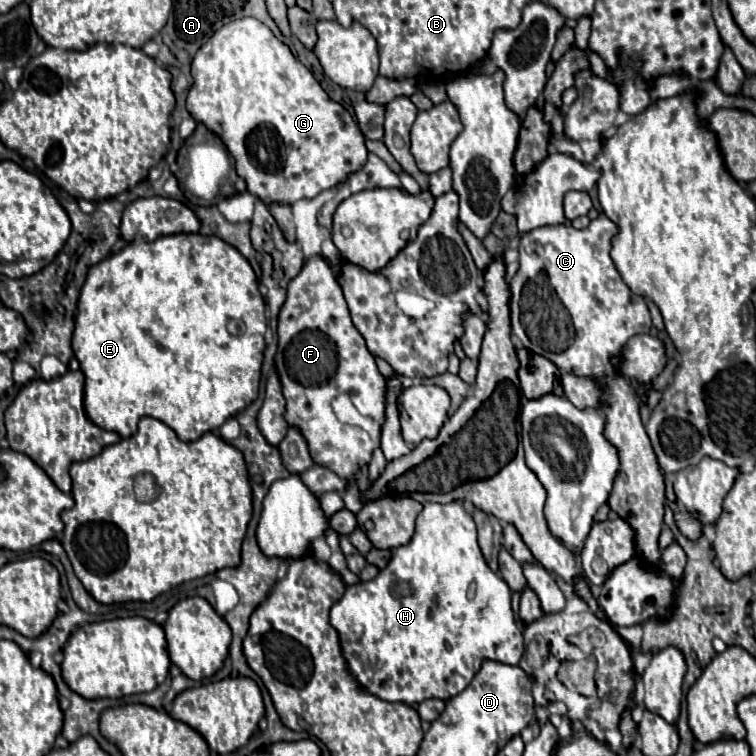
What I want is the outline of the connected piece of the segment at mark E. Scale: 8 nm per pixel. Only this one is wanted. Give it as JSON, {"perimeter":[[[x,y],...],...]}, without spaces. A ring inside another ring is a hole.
{"perimeter":[[[171,234],[161,236],[155,242],[145,244],[127,244],[121,252],[111,254],[109,258],[101,260],[89,270],[89,276],[81,288],[77,318],[75,318],[75,332],[73,332],[73,352],[81,364],[81,372],[85,374],[85,390],[83,390],[83,406],[87,416],[103,430],[117,432],[121,438],[129,438],[137,432],[137,422],[143,416],[153,416],[165,422],[179,440],[191,442],[201,438],[205,432],[217,430],[227,418],[235,416],[243,408],[247,408],[257,398],[259,378],[261,378],[261,362],[263,362],[263,336],[267,330],[265,318],[265,302],[259,294],[257,276],[251,264],[241,256],[239,250],[233,250],[221,238],[205,238],[201,234]],[[235,322],[235,332],[229,332],[229,324]]]}

